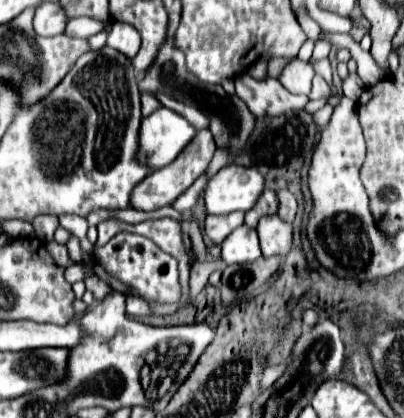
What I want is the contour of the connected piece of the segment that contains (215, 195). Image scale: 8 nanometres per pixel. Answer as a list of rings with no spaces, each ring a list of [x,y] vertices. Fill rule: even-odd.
[[[228,164],[214,174],[204,190],[208,214],[224,216],[236,210],[250,210],[264,190],[264,178],[258,170]]]

